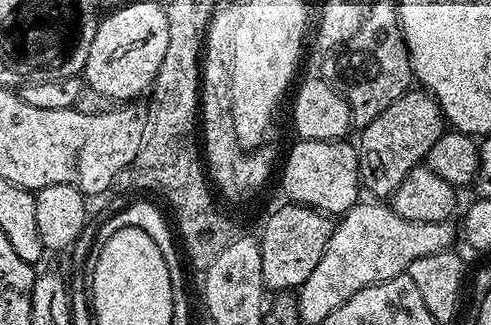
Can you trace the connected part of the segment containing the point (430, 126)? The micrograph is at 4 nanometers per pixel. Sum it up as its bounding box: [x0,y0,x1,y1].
[356,90,447,198]

